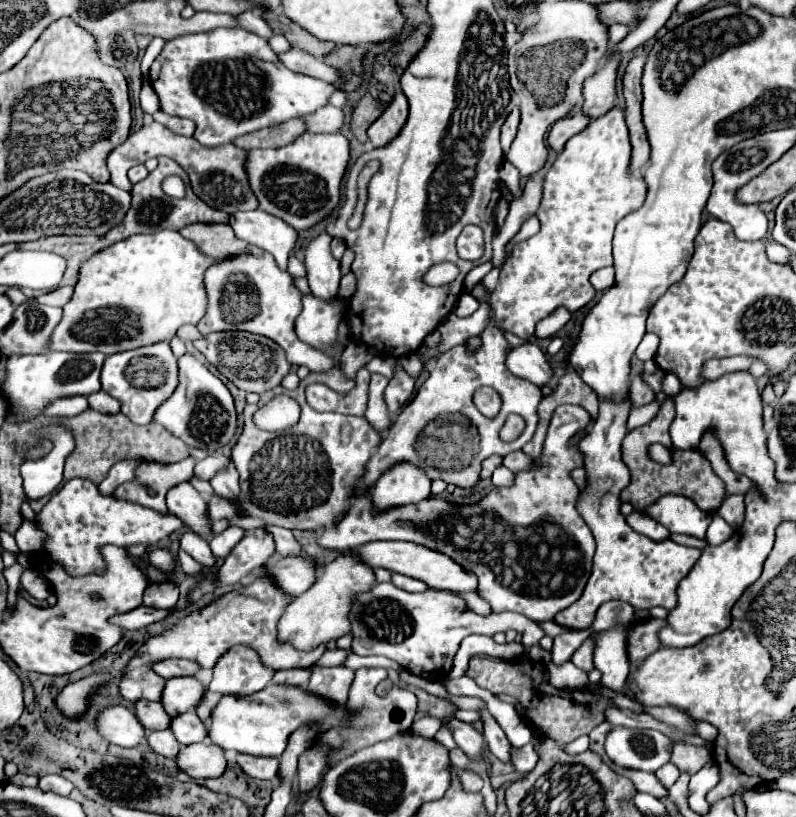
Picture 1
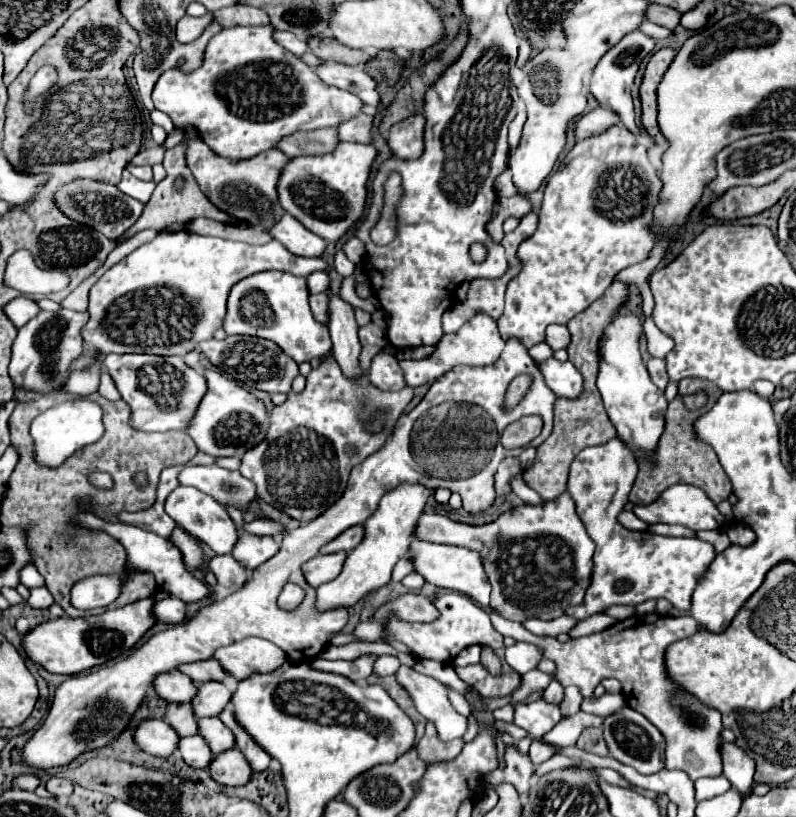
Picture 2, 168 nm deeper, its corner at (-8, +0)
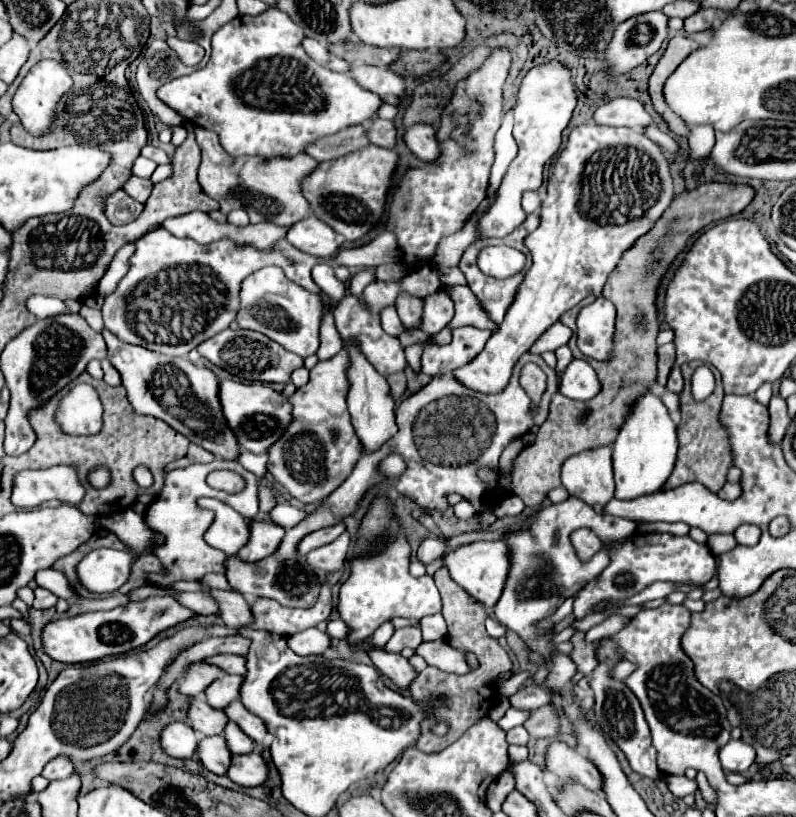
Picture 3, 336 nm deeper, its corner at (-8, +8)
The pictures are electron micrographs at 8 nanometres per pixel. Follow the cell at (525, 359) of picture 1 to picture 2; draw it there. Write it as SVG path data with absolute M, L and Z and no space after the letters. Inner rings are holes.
M553 357L537 363L541 369L541 375L545 377L545 385L557 395L557 397L577 397L581 395L581 373L569 365L569 361L557 361Z

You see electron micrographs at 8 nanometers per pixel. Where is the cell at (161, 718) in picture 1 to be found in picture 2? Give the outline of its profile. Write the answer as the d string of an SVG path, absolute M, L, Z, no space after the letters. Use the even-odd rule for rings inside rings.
M167 703L165 721L169 721L169 725L173 725L173 729L179 737L197 733L197 719L195 719L189 703Z

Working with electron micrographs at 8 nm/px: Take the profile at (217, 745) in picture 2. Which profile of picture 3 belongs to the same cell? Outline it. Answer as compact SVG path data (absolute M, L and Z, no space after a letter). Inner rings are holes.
M229 721L229 725L225 727L223 737L227 739L231 753L251 753L257 749L257 745L253 745L253 741L249 741L249 737L245 737L245 733L241 733L237 725L233 725L233 721Z

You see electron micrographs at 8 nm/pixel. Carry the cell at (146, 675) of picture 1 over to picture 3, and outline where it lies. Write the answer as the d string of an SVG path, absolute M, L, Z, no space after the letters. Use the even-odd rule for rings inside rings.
M193 663L189 667L189 671L185 673L185 677L181 681L177 681L177 689L183 693L183 695L189 695L189 697L195 697L199 693L203 693L219 675L223 673L223 669L217 669L209 663Z

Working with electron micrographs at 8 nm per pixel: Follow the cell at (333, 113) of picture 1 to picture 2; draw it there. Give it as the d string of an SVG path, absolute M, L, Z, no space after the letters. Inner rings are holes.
M359 113L357 117L351 117L349 121L343 121L337 127L337 135L339 135L341 141L369 143L369 139L371 139L371 123L373 123L373 119L369 115Z

